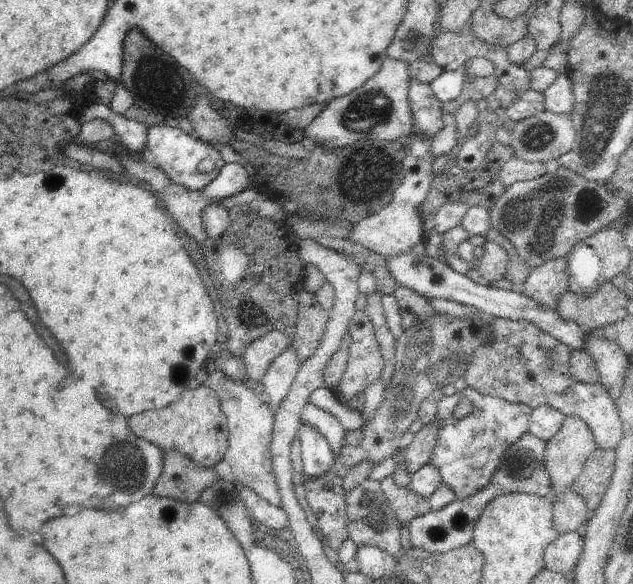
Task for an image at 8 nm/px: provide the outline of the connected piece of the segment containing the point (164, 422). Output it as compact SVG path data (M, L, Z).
M207 384L198 386L195 390L185 390L165 408L150 409L131 418L129 428L140 438L149 440L159 446L162 451L179 451L187 455L197 464L197 468L213 468L229 447L228 423L221 411L221 404L215 390Z

